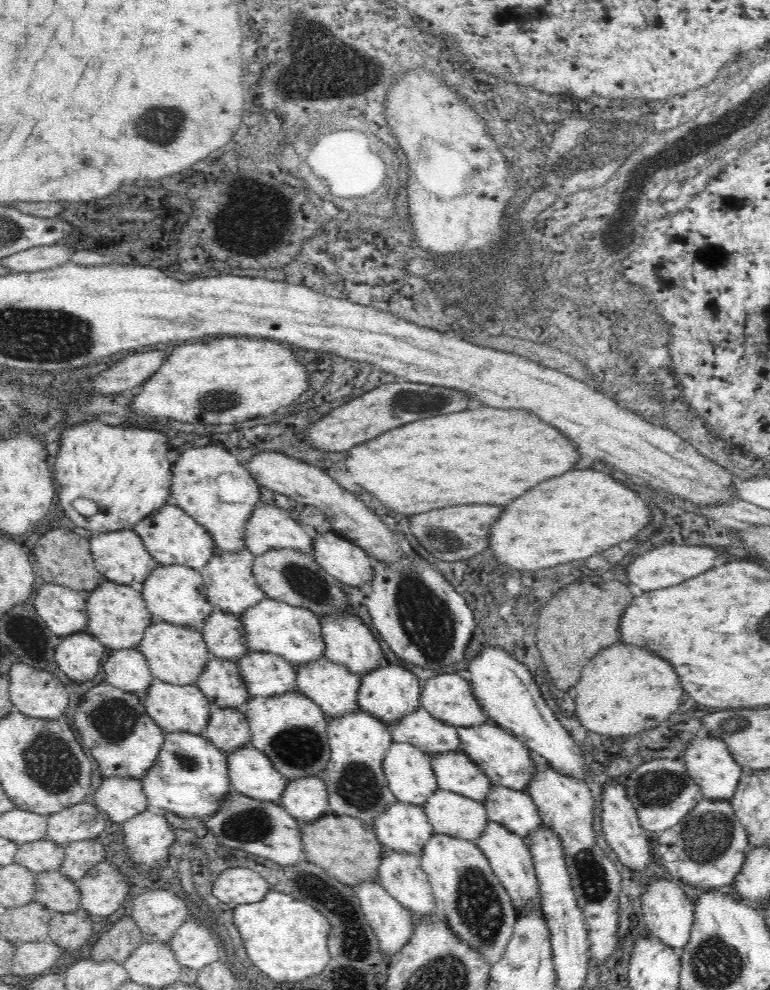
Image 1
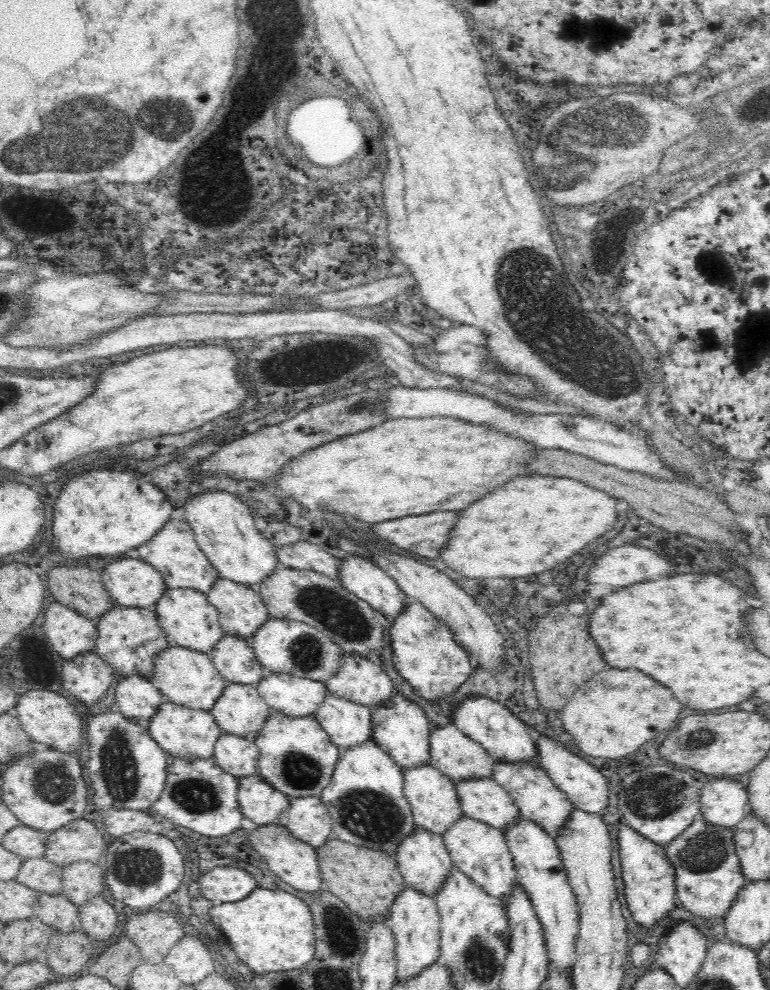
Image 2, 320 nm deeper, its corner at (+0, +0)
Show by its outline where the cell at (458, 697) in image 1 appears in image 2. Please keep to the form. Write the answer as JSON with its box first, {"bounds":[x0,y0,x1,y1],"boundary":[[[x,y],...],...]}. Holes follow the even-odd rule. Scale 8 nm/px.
{"bounds":[452,696,540,765],"boundary":[[[468,696],[452,714],[452,723],[468,738],[480,744],[499,762],[527,762],[540,765],[535,733],[502,703],[485,696]]]}

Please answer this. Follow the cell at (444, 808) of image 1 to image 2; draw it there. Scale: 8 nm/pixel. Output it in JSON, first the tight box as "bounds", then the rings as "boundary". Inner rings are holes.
{"bounds":[442,816,518,905],"boundary":[[[462,816],[456,824],[452,824],[444,832],[442,837],[453,866],[461,870],[474,884],[481,886],[486,894],[501,900],[506,905],[510,896],[514,894],[518,882],[514,859],[504,838],[504,832],[479,820]]]}

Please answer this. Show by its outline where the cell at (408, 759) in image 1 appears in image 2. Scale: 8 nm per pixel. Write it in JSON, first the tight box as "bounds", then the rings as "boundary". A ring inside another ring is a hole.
{"bounds":[404,764,463,836],"boundary":[[[430,764],[404,770],[404,797],[410,803],[415,826],[440,836],[443,836],[444,832],[463,816],[460,799],[456,793],[456,785],[448,776]]]}

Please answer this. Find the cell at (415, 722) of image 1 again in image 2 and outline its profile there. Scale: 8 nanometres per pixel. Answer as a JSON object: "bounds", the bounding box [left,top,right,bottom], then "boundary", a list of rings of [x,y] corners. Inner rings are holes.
{"bounds":[430,723,495,782],"boundary":[[[454,723],[446,724],[444,728],[438,728],[430,734],[430,762],[442,774],[448,776],[452,782],[462,780],[478,780],[478,778],[490,778],[493,776],[495,760],[484,750],[480,744],[468,738]]]}

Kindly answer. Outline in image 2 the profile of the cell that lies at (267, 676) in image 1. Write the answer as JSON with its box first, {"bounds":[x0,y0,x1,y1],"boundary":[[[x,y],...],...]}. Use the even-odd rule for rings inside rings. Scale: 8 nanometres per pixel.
{"bounds":[257,674,329,716],"boundary":[[[270,674],[257,684],[258,692],[271,712],[277,711],[286,716],[315,716],[316,710],[329,694],[325,683],[306,678],[298,678],[292,674]]]}

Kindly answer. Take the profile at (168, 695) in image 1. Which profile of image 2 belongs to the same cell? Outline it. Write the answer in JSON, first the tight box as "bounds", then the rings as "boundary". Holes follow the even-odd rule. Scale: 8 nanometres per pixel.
{"bounds":[148,702,224,758],"boundary":[[[173,702],[160,704],[149,722],[148,733],[171,758],[213,758],[214,746],[224,733],[211,712],[180,706]]]}

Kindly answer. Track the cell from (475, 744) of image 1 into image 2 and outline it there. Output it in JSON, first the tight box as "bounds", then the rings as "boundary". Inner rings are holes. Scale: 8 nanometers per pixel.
{"bounds":[493,762,572,837],"boundary":[[[499,762],[494,764],[493,779],[500,783],[504,790],[514,799],[520,809],[521,818],[531,820],[544,829],[546,834],[556,837],[560,828],[570,820],[572,801],[567,799],[548,773],[539,765],[527,762]]]}

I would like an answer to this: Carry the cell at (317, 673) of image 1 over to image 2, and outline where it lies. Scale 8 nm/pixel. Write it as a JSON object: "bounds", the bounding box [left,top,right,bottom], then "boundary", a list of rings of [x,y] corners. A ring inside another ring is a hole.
{"bounds":[314,694,373,750],"boundary":[[[328,694],[314,717],[340,750],[348,750],[373,739],[372,707],[366,704]]]}

